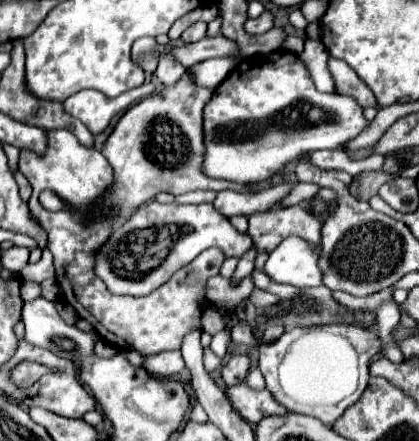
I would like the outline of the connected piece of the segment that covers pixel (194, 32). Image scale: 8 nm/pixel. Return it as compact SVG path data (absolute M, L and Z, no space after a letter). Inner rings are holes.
M195 23L195 25L191 25L189 29L185 29L185 33L183 33L181 39L183 39L185 43L193 43L193 41L203 39L205 33L207 33L207 23Z

